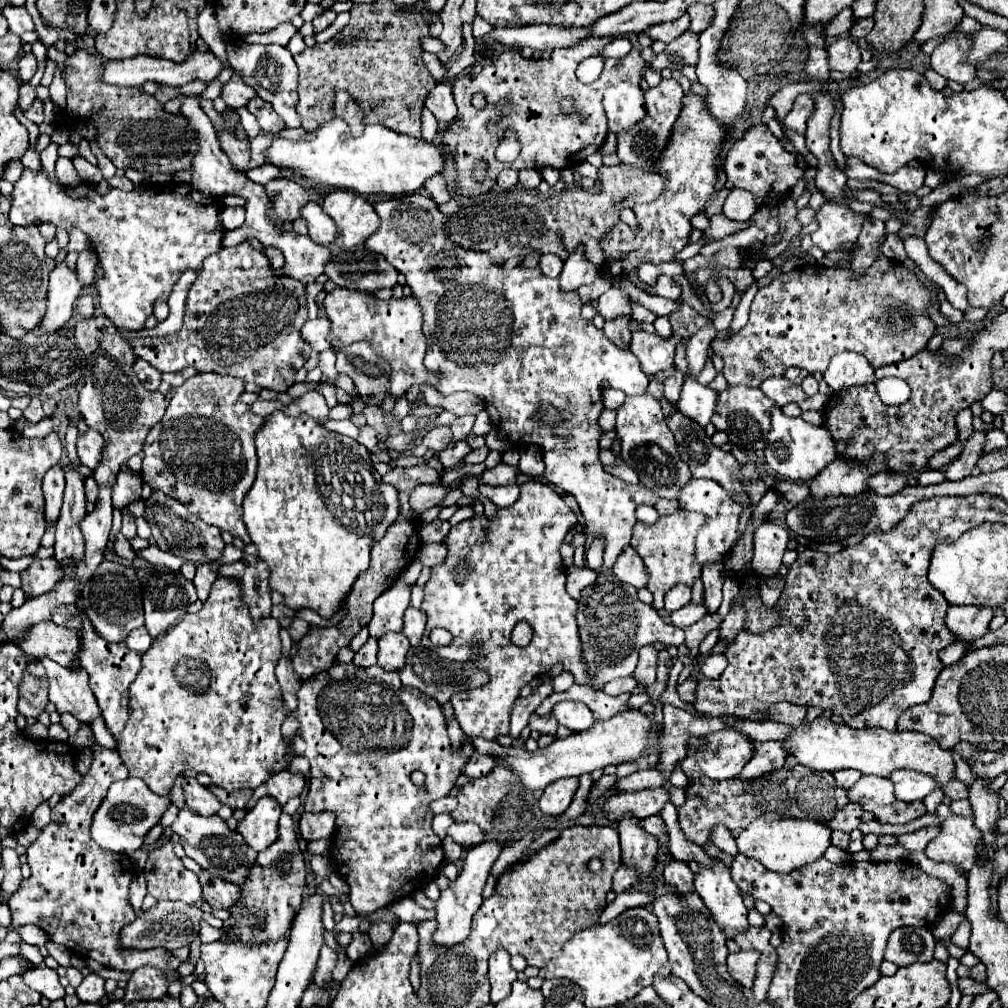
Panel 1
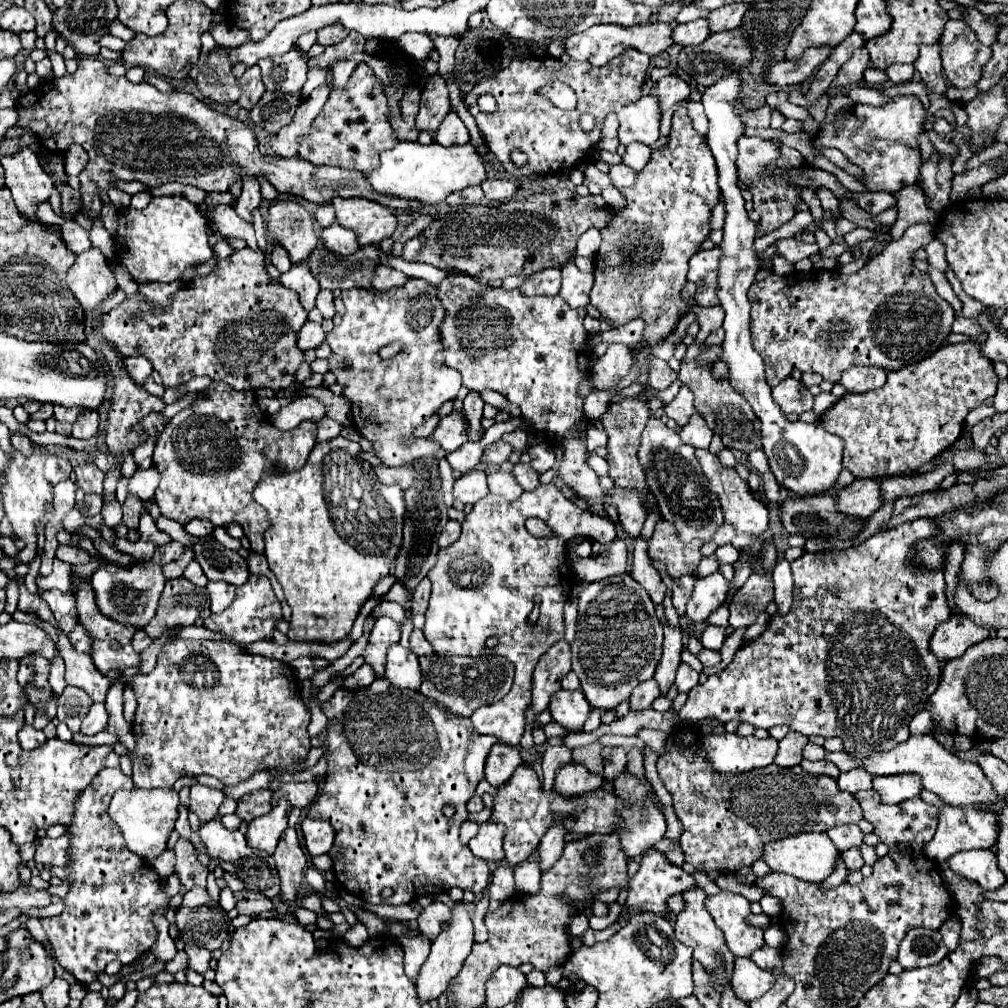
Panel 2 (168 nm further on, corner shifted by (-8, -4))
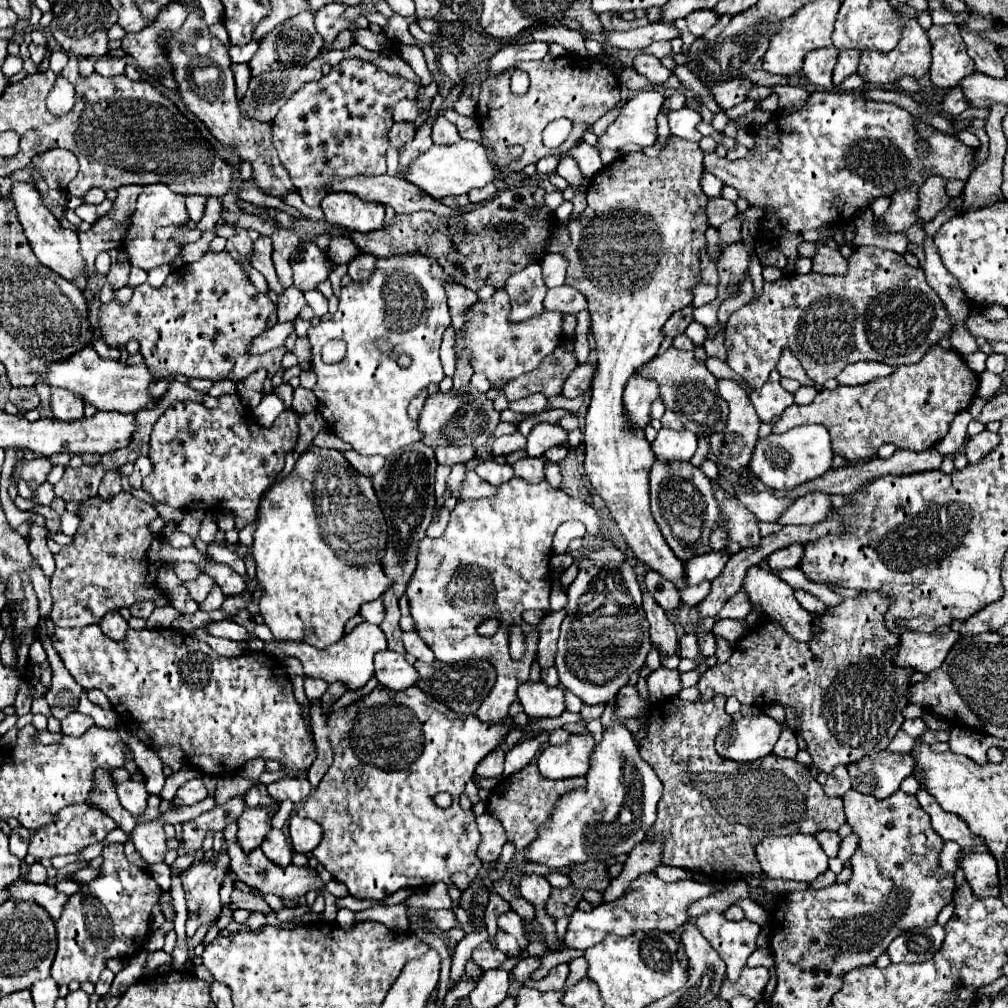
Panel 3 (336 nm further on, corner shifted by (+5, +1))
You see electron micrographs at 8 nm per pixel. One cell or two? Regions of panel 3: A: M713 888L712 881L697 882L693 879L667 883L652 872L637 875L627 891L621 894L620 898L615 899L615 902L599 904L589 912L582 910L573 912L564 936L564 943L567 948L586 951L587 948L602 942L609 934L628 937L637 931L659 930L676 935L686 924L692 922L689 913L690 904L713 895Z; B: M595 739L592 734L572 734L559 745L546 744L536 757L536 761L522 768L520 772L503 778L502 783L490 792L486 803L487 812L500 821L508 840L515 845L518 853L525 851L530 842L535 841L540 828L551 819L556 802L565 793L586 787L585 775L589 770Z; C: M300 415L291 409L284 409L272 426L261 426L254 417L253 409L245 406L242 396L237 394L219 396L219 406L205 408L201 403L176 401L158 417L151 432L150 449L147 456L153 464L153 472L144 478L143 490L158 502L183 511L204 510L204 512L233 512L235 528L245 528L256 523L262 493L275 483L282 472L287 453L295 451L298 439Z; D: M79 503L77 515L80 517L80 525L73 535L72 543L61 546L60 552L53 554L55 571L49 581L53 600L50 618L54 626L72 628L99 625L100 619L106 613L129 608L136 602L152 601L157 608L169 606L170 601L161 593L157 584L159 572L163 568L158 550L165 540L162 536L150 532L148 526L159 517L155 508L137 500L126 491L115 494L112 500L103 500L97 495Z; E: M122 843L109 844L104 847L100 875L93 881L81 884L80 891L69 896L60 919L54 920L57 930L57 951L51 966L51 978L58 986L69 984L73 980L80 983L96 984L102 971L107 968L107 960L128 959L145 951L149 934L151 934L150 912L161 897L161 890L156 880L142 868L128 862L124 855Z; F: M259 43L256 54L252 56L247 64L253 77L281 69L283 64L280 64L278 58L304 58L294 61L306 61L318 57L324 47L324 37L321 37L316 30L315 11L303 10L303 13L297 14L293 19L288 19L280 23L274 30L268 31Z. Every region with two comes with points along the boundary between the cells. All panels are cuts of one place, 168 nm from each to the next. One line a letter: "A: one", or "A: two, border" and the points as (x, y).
A: one
B: two, border (536, 761), (537, 768), (544, 777), (554, 780), (575, 776), (584, 777)
C: one
D: one
E: one
F: one

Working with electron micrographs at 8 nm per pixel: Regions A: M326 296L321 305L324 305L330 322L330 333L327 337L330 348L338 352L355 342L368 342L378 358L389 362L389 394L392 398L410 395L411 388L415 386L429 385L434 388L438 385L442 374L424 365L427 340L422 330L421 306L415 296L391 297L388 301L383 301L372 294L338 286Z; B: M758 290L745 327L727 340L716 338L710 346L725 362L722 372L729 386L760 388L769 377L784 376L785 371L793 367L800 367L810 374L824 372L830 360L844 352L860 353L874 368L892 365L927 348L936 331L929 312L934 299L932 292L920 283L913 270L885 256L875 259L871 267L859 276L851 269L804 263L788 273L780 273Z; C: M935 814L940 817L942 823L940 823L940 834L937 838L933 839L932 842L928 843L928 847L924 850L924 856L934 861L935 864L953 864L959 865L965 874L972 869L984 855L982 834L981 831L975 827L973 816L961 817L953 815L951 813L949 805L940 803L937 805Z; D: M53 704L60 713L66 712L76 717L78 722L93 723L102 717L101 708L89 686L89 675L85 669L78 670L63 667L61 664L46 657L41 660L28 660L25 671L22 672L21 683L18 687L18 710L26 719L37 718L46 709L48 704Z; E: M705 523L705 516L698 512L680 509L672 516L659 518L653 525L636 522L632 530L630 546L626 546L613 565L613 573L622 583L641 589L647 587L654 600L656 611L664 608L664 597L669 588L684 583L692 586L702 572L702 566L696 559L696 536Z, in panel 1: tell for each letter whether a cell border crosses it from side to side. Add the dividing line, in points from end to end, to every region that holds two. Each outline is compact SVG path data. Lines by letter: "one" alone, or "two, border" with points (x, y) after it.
A: one
B: one
C: one
D: two, border (41, 660), (40, 662), (44, 666), (48, 678), (47, 697), (50, 702)
E: two, border (629, 546), (640, 556), (648, 573), (646, 586)

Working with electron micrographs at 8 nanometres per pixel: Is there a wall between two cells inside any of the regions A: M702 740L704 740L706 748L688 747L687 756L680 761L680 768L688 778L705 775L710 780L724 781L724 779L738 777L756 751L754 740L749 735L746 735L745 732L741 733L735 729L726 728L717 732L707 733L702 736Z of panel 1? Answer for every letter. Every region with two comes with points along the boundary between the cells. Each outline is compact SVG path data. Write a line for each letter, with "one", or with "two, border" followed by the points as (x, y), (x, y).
A: one

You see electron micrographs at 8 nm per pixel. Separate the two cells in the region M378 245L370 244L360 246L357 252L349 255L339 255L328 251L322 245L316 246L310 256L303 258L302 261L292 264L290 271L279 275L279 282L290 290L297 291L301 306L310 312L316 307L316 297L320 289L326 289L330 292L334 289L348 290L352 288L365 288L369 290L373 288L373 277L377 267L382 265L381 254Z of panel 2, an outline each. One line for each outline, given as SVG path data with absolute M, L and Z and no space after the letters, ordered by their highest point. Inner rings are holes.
M322 245L316 246L310 254L310 271L315 275L320 287L329 290L352 288L373 288L373 277L377 267L382 265L378 245L360 246L357 252L339 255L328 251Z
M310 256L292 264L290 271L279 275L279 282L290 290L297 291L301 306L310 312L316 307L316 297L320 292L320 283L310 271Z

